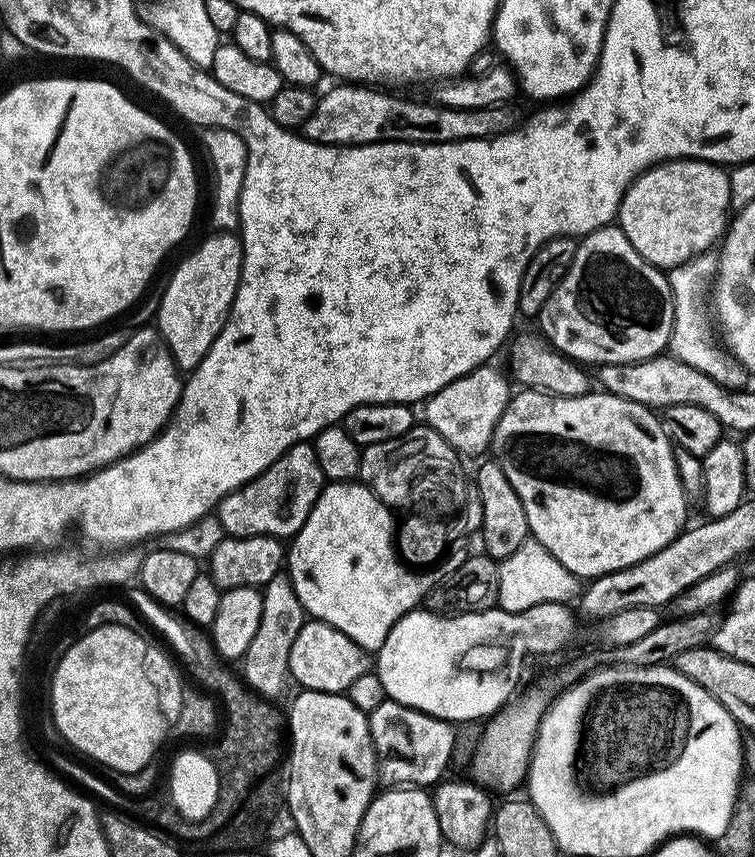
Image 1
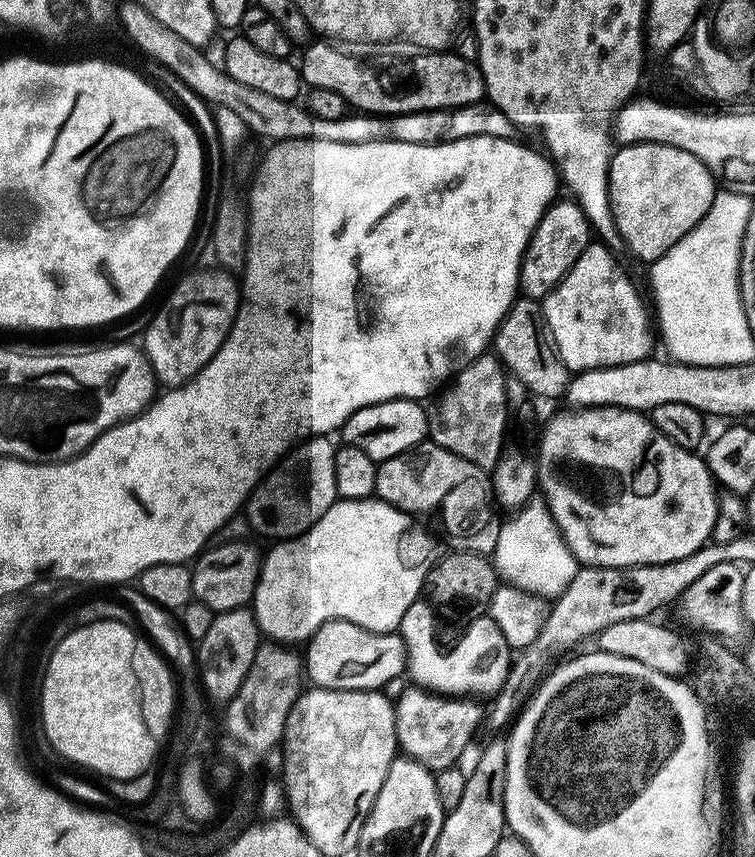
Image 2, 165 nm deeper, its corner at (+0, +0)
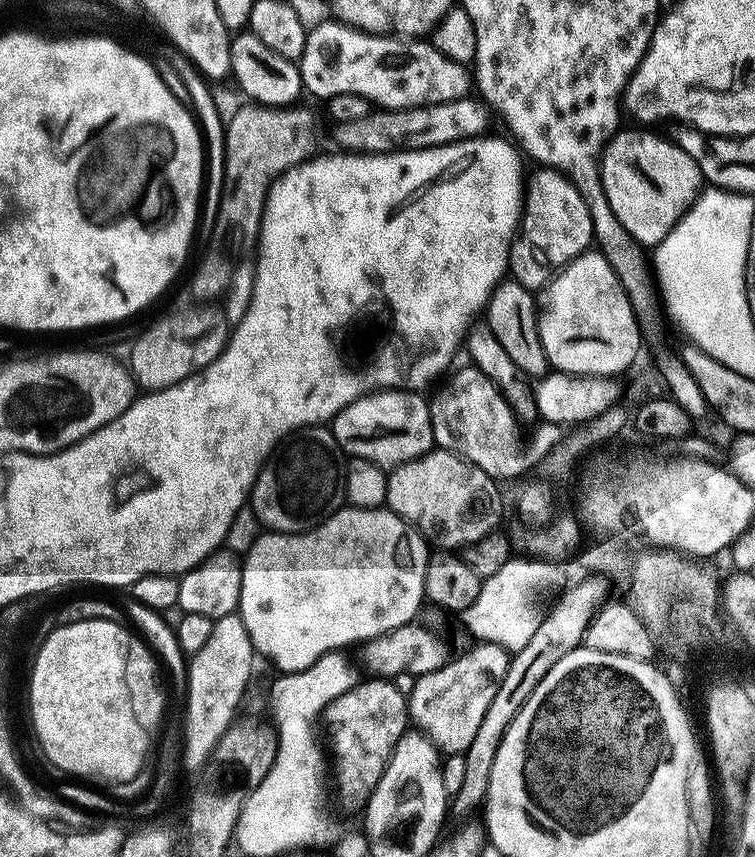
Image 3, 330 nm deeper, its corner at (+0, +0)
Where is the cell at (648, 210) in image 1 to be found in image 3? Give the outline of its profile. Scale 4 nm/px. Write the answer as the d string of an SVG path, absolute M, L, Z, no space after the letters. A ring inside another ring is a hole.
M636 128L617 131L605 144L599 159L600 181L618 222L622 222L625 230L640 245L655 246L672 232L672 227L700 195L702 177L694 158L690 158L679 144L655 136L652 133L655 131Z

